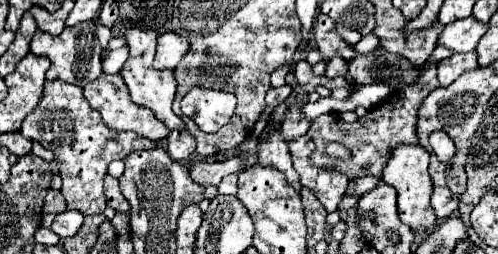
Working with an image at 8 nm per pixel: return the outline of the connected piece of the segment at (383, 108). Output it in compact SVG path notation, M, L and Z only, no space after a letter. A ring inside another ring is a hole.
M429 60L427 66L423 66L423 72L419 74L417 82L411 86L405 86L403 90L395 90L381 106L373 108L367 112L367 116L359 118L357 122L347 123L339 117L339 114L325 114L321 118L315 118L311 124L307 135L313 138L316 145L315 154L313 154L313 164L317 166L325 166L325 168L333 168L337 166L339 172L351 176L381 176L381 170L385 166L387 156L391 154L391 150L399 144L399 142L419 142L417 134L415 134L415 126L417 126L417 110L421 106L421 102L429 96L429 92L433 92L435 88L439 88L439 80L437 80L437 62ZM329 142L339 142L346 145L351 156L347 160L337 160L325 154L325 144Z

